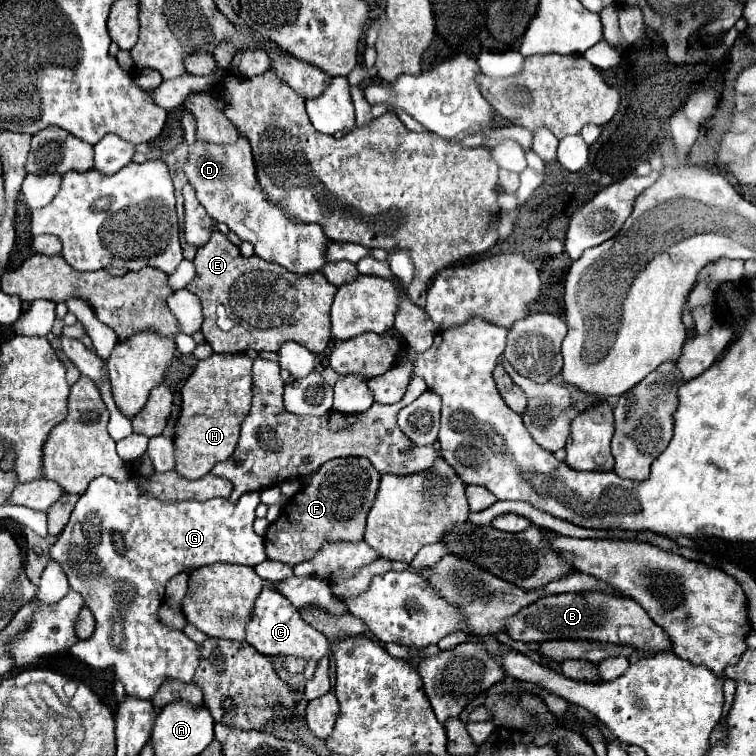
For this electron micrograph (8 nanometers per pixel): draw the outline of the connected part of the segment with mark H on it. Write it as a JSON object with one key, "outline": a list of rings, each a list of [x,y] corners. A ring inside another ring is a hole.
{"outline":[[[213,353],[197,363],[197,369],[181,389],[181,415],[175,425],[175,471],[187,479],[199,479],[219,461],[225,461],[237,447],[239,427],[251,409],[251,365],[245,353]]]}

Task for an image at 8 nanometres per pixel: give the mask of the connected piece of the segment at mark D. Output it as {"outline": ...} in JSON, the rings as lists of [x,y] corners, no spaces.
{"outline":[[[239,137],[235,145],[201,145],[195,143],[185,163],[185,175],[193,185],[199,203],[207,209],[209,217],[217,223],[225,223],[241,241],[249,241],[255,247],[255,255],[277,263],[293,273],[315,273],[325,265],[325,245],[329,239],[315,223],[293,223],[281,213],[273,201],[257,189],[255,165],[249,149],[249,141]]]}

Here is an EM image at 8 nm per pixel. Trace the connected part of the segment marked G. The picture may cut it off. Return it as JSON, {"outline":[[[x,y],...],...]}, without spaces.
{"outline":[[[109,477],[93,479],[49,551],[51,559],[55,559],[65,571],[71,589],[81,593],[85,607],[89,607],[95,617],[93,635],[85,641],[77,641],[71,647],[71,653],[95,669],[113,669],[115,677],[125,685],[125,691],[139,699],[153,697],[165,679],[191,683],[199,665],[199,645],[183,631],[171,629],[159,619],[165,583],[177,573],[211,563],[235,563],[247,567],[263,563],[267,559],[265,541],[253,531],[255,509],[261,503],[259,495],[259,491],[245,493],[237,503],[231,503],[225,497],[213,497],[209,501],[161,503],[143,495],[133,479],[125,483],[117,483]]]}

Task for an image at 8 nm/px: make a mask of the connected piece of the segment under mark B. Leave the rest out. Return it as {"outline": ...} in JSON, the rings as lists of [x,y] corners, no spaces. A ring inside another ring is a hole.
{"outline":[[[563,593],[537,599],[517,615],[507,619],[505,633],[523,643],[553,641],[553,639],[587,639],[615,645],[629,645],[639,653],[669,651],[671,641],[667,633],[653,623],[647,611],[633,599],[619,599],[607,593]]]}

